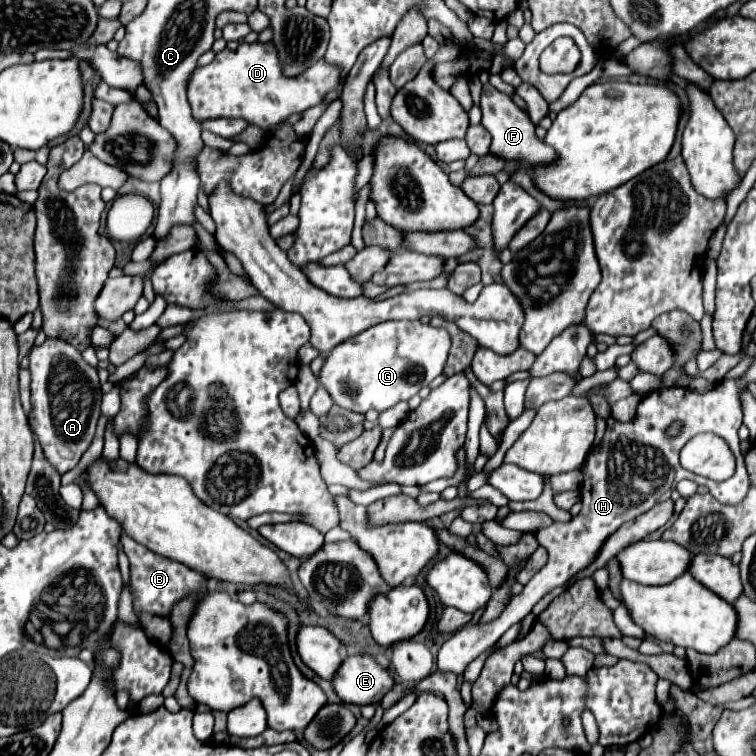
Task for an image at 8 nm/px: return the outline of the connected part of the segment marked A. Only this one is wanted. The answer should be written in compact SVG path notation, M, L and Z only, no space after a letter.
M48 338L42 346L32 348L30 370L30 428L42 446L44 458L48 458L48 462L58 470L58 474L66 474L78 464L94 438L102 402L98 372L84 362L82 354L72 344L62 342L60 338Z

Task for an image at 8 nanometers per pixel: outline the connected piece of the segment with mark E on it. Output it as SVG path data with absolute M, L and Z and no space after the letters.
M366 654L346 658L332 678L332 688L338 698L356 706L382 700L382 696L392 690L392 686L394 678L388 668L380 666L372 656Z

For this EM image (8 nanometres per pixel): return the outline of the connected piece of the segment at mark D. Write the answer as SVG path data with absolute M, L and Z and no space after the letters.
M240 44L236 52L224 48L208 66L198 66L190 78L186 96L192 106L192 116L198 122L214 118L244 118L250 124L266 130L272 124L286 120L290 114L304 112L318 106L324 94L336 88L340 80L340 68L320 60L312 64L304 74L286 78L282 74L276 48L268 44Z

